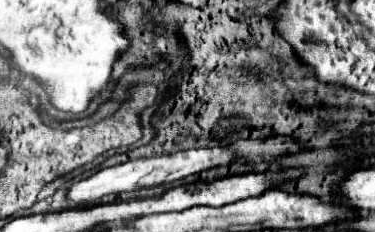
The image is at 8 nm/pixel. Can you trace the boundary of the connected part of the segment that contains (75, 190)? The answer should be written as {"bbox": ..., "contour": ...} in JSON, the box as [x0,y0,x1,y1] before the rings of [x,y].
{"bbox":[66,147,230,205],"contour":[[[214,147],[214,149],[190,149],[190,151],[180,151],[176,155],[134,159],[134,161],[126,161],[126,163],[116,165],[116,167],[100,169],[92,177],[86,177],[86,179],[80,179],[80,181],[72,183],[66,199],[76,203],[76,205],[90,203],[90,201],[98,201],[104,195],[122,193],[122,191],[138,191],[138,189],[144,189],[144,187],[156,187],[156,185],[178,181],[178,179],[186,179],[192,173],[200,173],[200,171],[206,171],[206,169],[212,169],[212,167],[226,165],[226,161],[230,161],[230,153],[226,153],[220,147]]]}

